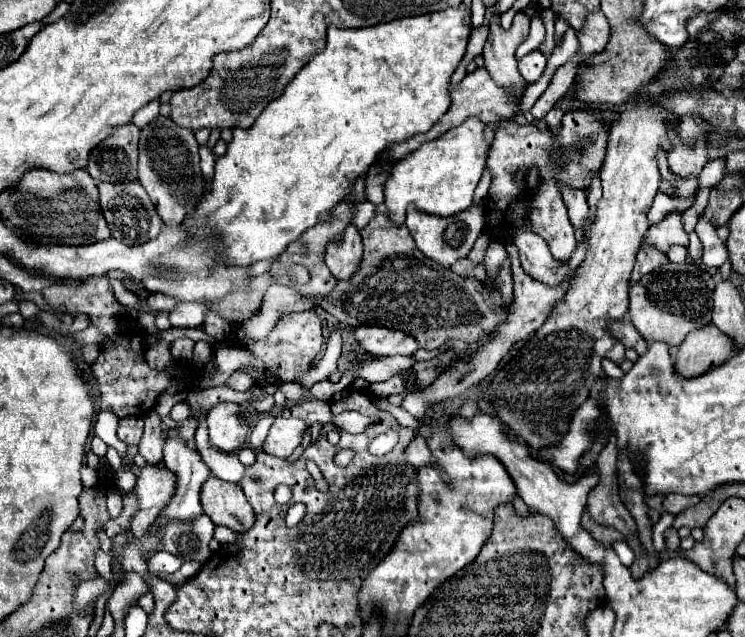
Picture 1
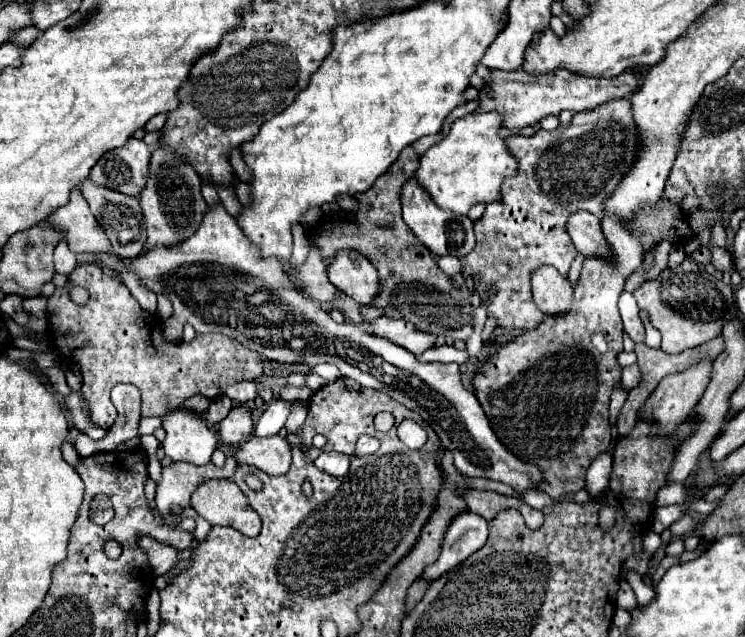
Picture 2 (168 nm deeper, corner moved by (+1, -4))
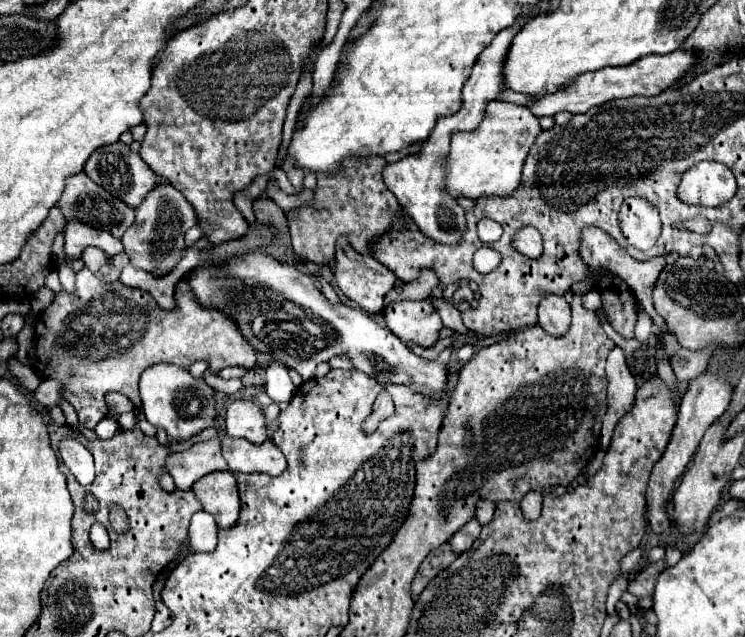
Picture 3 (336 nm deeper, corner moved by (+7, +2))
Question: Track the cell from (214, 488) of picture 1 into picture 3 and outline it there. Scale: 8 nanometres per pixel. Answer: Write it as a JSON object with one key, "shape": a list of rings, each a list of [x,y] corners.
{"shape":[[[211,472],[193,484],[193,492],[203,510],[213,514],[219,528],[235,526],[241,510],[235,476],[227,472]]]}

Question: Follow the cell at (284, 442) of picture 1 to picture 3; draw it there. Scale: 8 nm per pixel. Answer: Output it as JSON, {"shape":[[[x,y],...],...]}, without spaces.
{"shape":[[[219,428],[221,444],[223,444],[223,458],[233,472],[265,472],[271,476],[283,474],[287,462],[283,452],[267,438],[259,446],[247,442],[243,438],[227,438],[225,428]]]}

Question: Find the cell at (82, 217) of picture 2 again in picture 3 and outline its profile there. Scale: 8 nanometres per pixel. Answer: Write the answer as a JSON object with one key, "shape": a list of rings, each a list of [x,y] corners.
{"shape":[[[71,220],[65,226],[65,254],[67,254],[67,258],[69,260],[81,258],[81,252],[87,246],[97,246],[111,256],[123,252],[121,240],[113,238],[111,234],[107,234],[103,230],[95,230],[95,228],[91,228],[79,220]]]}

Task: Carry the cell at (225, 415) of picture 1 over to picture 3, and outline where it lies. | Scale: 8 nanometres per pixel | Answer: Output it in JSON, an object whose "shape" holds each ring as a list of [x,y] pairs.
{"shape":[[[233,400],[225,410],[227,434],[261,444],[267,438],[263,410],[253,400]]]}

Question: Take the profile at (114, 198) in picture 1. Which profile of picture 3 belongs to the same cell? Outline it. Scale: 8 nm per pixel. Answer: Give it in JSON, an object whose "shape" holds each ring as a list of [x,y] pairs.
{"shape":[[[83,172],[67,178],[67,186],[65,186],[65,192],[59,200],[59,206],[65,214],[67,220],[71,218],[77,218],[97,230],[105,230],[109,234],[113,234],[115,238],[121,238],[125,234],[125,230],[131,226],[131,222],[135,220],[135,210],[127,204],[123,204],[123,200],[111,196],[107,190],[103,190],[101,186],[97,186],[93,180],[85,180]]]}

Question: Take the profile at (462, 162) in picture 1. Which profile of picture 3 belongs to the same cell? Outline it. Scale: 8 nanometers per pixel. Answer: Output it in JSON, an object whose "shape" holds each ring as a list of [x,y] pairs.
{"shape":[[[489,102],[485,118],[471,132],[455,132],[451,150],[445,158],[445,188],[453,198],[465,196],[477,200],[481,196],[507,196],[521,184],[521,168],[541,126],[527,106],[511,102]]]}

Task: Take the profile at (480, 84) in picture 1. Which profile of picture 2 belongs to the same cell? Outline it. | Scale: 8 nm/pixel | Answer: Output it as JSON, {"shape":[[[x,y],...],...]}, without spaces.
{"shape":[[[523,70],[517,72],[491,72],[491,82],[485,84],[481,92],[481,106],[477,112],[501,112],[503,124],[507,128],[523,128],[533,126],[545,116],[559,116],[561,110],[585,112],[593,110],[599,104],[605,104],[615,98],[631,98],[641,86],[641,78],[637,78],[631,70],[615,78],[589,78],[577,76],[571,72],[551,72],[551,76],[529,76]]]}

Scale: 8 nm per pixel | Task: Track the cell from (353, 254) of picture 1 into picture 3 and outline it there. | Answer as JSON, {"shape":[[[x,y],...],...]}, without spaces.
{"shape":[[[339,244],[337,246],[337,254],[335,254],[335,282],[337,286],[341,288],[341,292],[357,302],[361,308],[365,308],[367,312],[383,312],[383,296],[393,288],[395,284],[395,274],[385,268],[381,262],[373,260],[373,258],[367,258],[359,252],[355,252],[351,246],[345,246],[345,244]]]}

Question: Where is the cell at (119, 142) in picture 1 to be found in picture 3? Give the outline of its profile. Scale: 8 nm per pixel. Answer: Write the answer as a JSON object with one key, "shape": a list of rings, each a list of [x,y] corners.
{"shape":[[[115,142],[115,144],[109,144],[109,146],[103,146],[99,150],[95,150],[91,154],[91,158],[87,160],[85,164],[85,170],[83,170],[95,184],[103,186],[107,192],[115,194],[117,198],[121,198],[123,202],[127,202],[129,206],[137,208],[141,204],[141,200],[145,198],[147,192],[151,192],[151,188],[155,188],[157,184],[157,176],[153,174],[153,170],[141,160],[141,156],[137,152],[131,152],[129,150],[129,156],[127,156],[127,146],[123,142]]]}

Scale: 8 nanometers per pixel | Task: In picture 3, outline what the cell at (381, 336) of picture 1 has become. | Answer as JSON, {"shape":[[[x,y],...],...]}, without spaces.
{"shape":[[[427,300],[393,302],[383,310],[385,326],[405,344],[433,346],[443,328],[439,314]]]}

